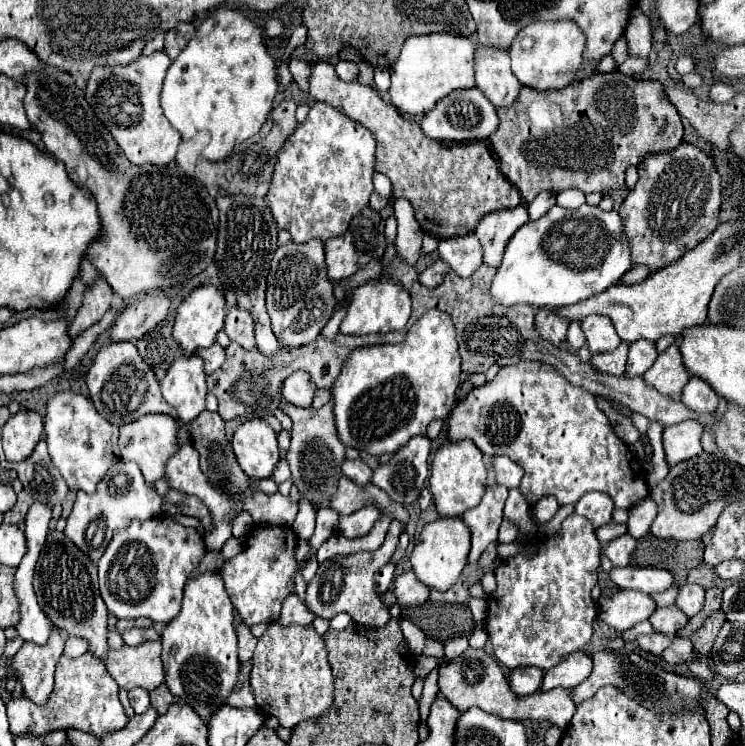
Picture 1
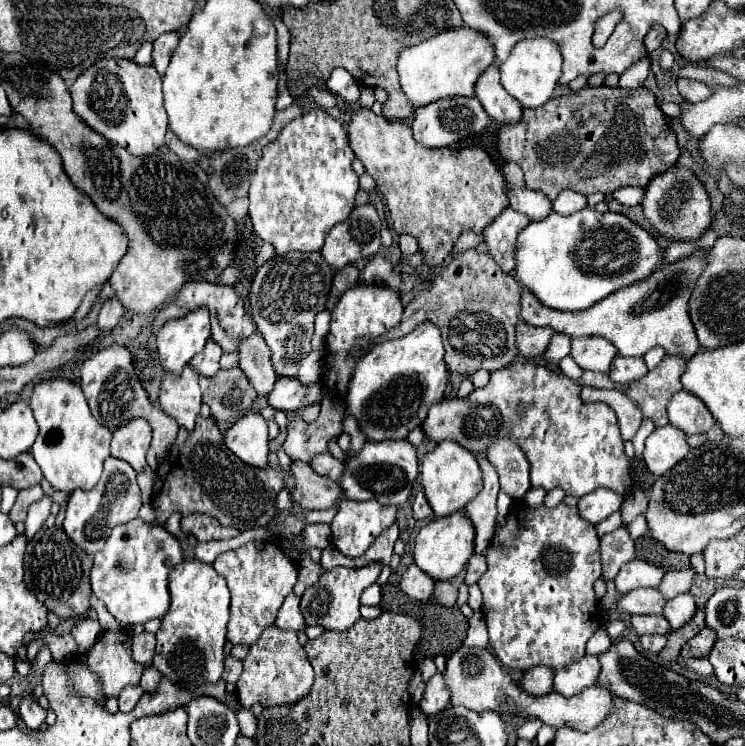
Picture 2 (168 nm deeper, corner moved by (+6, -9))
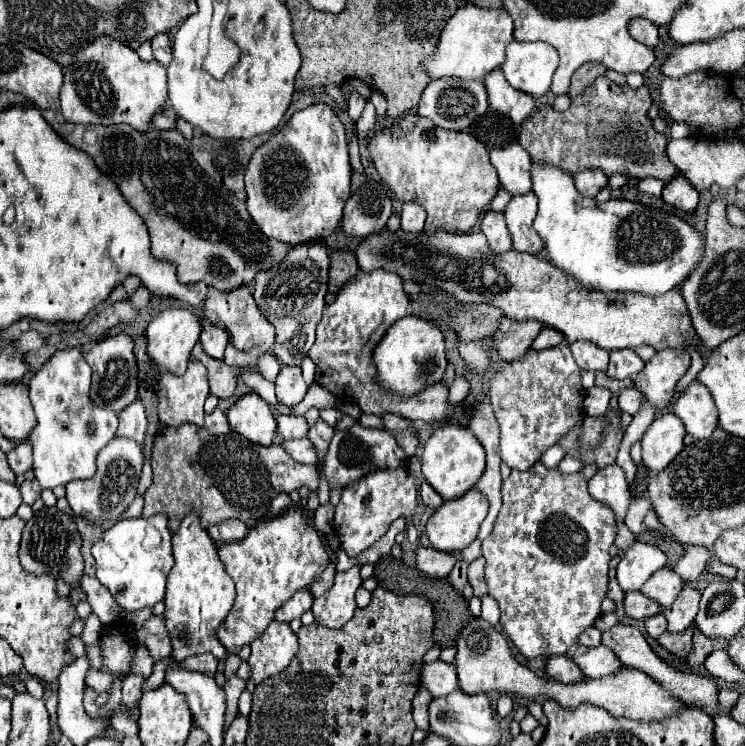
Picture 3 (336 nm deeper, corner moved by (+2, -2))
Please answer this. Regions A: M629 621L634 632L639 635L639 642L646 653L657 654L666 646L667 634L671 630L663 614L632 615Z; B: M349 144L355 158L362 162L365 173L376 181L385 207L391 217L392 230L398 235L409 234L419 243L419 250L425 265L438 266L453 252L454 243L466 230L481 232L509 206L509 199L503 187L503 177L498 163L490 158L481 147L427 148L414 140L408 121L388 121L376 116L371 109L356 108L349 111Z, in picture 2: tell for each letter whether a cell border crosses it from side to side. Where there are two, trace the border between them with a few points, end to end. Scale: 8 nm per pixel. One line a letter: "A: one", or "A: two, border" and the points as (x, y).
A: two, border (666, 635), (655, 633), (639, 636)
B: one

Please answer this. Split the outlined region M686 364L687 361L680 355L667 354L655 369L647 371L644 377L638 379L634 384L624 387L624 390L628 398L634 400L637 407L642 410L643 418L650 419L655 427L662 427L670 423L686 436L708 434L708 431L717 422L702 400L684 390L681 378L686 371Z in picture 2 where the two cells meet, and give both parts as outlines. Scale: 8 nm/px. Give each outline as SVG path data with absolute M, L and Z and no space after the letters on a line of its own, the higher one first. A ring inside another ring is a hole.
M667 354L655 369L624 387L628 398L642 410L643 418L650 419L655 427L669 423L667 404L672 395L683 388L681 378L686 364L687 361L680 355Z
M684 388L674 393L668 401L667 414L669 423L686 436L708 434L717 423L702 400Z

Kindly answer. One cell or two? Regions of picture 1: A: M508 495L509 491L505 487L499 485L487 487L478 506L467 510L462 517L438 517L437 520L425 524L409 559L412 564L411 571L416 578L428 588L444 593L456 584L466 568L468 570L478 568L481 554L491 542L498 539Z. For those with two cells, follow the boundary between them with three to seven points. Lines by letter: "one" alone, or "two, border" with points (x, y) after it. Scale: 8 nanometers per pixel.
A: two, border (461, 517), (468, 529), (470, 541), (466, 567)

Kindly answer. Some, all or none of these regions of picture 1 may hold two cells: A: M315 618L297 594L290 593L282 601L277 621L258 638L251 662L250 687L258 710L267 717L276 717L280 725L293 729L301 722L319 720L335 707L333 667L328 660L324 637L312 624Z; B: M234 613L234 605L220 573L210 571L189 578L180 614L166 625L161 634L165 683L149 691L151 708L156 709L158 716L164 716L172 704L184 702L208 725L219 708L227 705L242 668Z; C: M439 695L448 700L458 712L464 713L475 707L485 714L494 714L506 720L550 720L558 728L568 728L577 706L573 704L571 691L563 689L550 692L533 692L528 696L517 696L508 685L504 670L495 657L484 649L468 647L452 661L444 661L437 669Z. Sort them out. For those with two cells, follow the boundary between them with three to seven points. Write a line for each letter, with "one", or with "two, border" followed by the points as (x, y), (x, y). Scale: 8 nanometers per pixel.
A: two, border (276, 621), (285, 626), (291, 623), (311, 623)
B: two, border (165, 682), (167, 687), (182, 701)
C: one

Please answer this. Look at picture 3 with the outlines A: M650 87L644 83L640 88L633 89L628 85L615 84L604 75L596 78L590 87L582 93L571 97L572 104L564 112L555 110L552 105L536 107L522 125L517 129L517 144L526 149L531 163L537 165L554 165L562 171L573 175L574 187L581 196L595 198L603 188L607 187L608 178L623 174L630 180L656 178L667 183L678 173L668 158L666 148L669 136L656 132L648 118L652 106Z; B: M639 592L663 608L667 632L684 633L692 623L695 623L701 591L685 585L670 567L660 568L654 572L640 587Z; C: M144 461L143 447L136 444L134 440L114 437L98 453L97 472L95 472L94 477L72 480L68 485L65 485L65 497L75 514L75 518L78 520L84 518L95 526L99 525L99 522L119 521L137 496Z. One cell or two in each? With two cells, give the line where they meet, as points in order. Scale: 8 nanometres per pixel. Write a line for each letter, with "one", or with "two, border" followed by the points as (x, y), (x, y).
A: two, border (573, 175), (581, 169), (594, 167), (599, 168), (608, 177)
B: two, border (684, 584), (671, 604), (663, 608)
C: one

